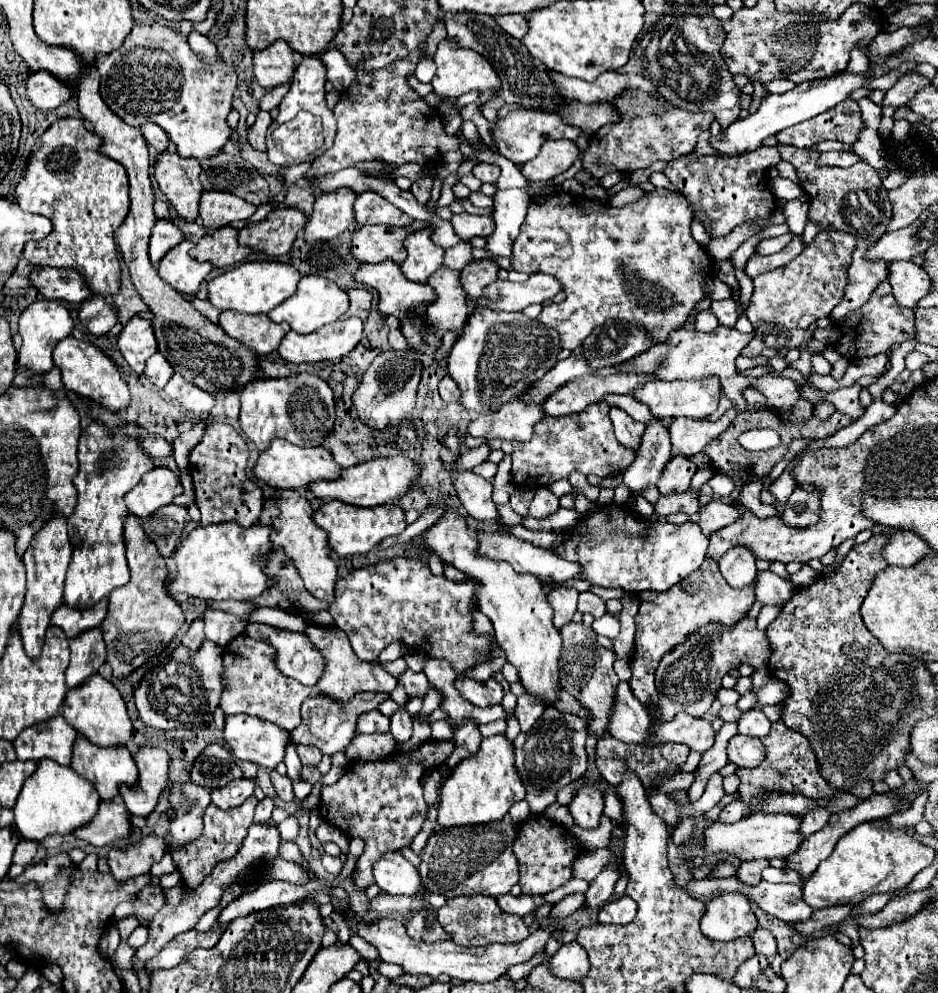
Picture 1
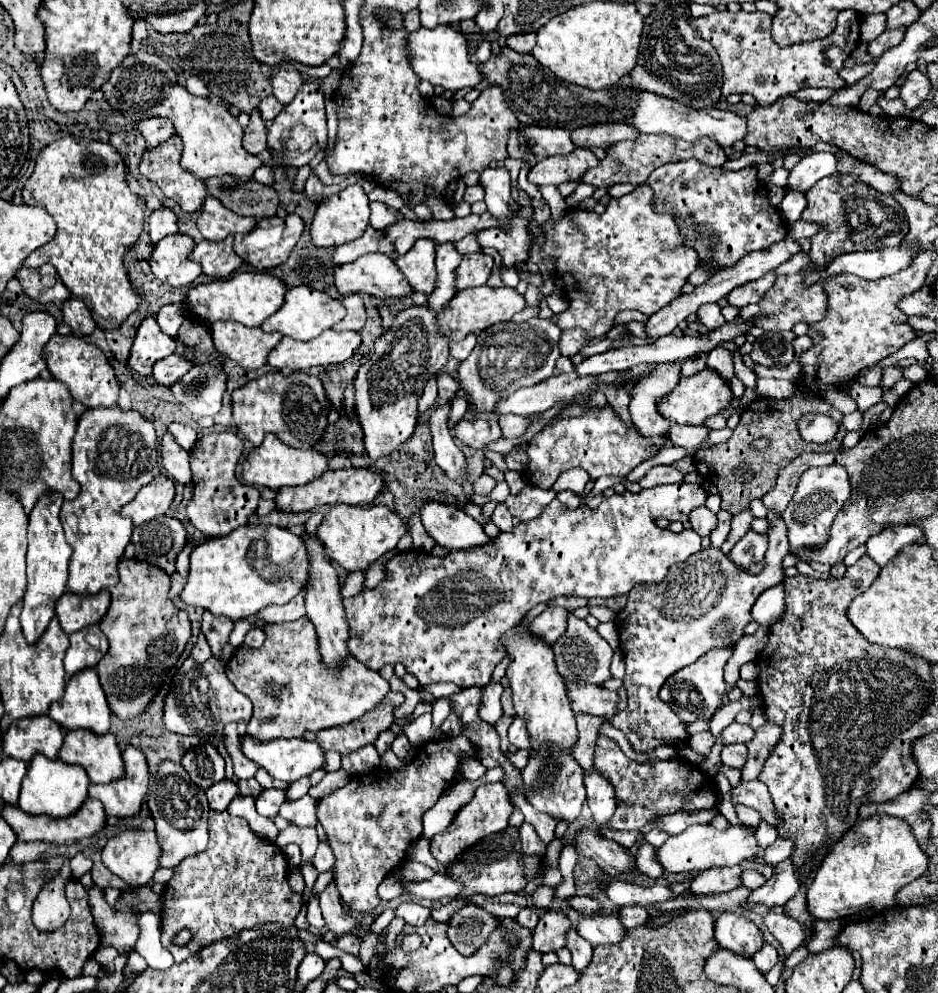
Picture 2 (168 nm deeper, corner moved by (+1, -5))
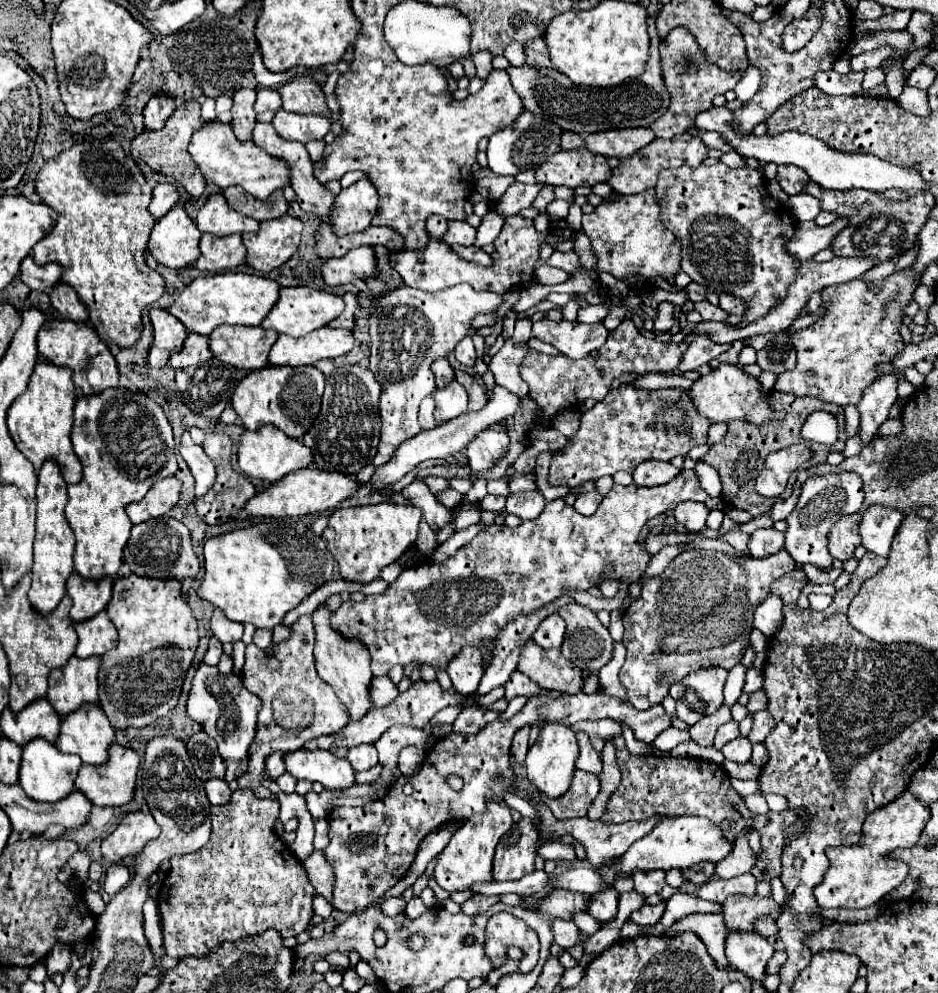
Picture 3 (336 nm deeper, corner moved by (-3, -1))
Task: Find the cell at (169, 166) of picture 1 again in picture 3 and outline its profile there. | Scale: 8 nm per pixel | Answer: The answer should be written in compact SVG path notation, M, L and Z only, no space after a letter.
M191 99L191 101L185 101L181 103L173 113L171 117L165 121L163 129L159 131L151 131L151 129L145 129L143 133L139 133L133 141L131 141L131 155L133 159L137 161L145 161L153 171L157 173L163 173L163 175L173 175L175 181L179 181L187 193L191 197L199 197L205 189L205 179L199 171L199 167L195 165L195 161L191 159L189 151L187 151L187 145L191 141L191 135L195 131L199 131L203 127L203 119L201 119L201 105L197 99Z

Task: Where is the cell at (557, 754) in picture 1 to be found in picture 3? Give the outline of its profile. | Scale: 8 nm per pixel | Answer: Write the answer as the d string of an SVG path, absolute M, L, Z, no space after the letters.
M577 769L571 789L563 797L559 797L559 801L551 801L549 797L543 797L543 793L541 799L551 809L555 819L567 821L575 817L585 817L597 793L599 793L599 779L593 773L583 773Z

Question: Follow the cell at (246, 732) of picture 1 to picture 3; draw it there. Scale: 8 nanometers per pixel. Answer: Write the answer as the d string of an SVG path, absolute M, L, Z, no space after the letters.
M297 749L285 755L285 765L295 779L319 781L325 789L347 789L355 785L355 771L351 763L329 751Z

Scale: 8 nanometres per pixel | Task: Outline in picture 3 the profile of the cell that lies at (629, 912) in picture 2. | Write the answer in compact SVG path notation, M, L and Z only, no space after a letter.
M661 901L659 905L643 905L641 909L631 913L631 921L637 923L639 927L651 927L659 923L659 919L663 917L663 911L665 911L665 901Z

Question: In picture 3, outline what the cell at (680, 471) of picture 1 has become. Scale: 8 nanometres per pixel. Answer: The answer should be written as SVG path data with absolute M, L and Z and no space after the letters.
M647 461L633 471L633 481L639 487L655 487L655 485L669 483L673 477L677 477L677 473L679 473L679 469L673 467L671 463Z

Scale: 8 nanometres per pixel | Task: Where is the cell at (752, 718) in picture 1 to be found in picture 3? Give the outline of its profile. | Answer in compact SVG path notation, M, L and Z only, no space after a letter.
M729 721L729 723L725 723L725 725L719 727L719 731L715 735L713 747L721 749L725 743L729 743L731 739L737 739L737 737L739 737L739 725L735 721Z

